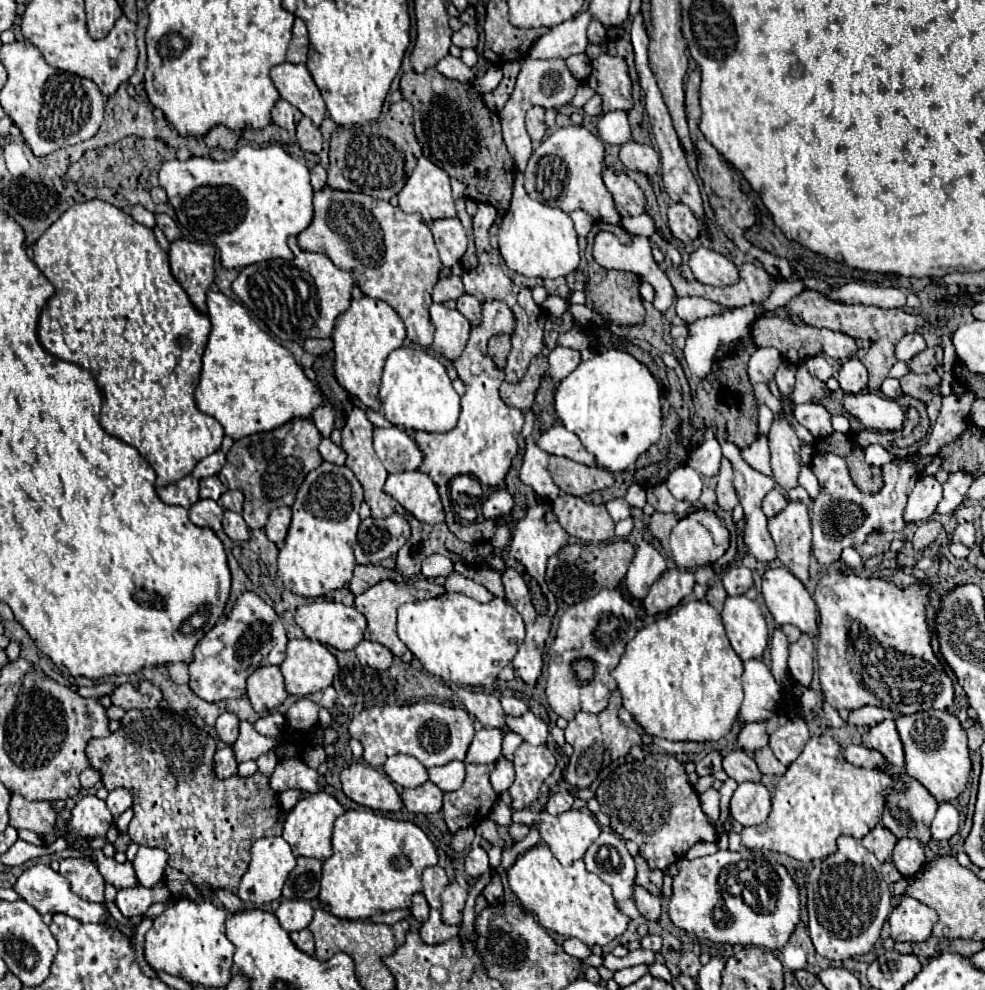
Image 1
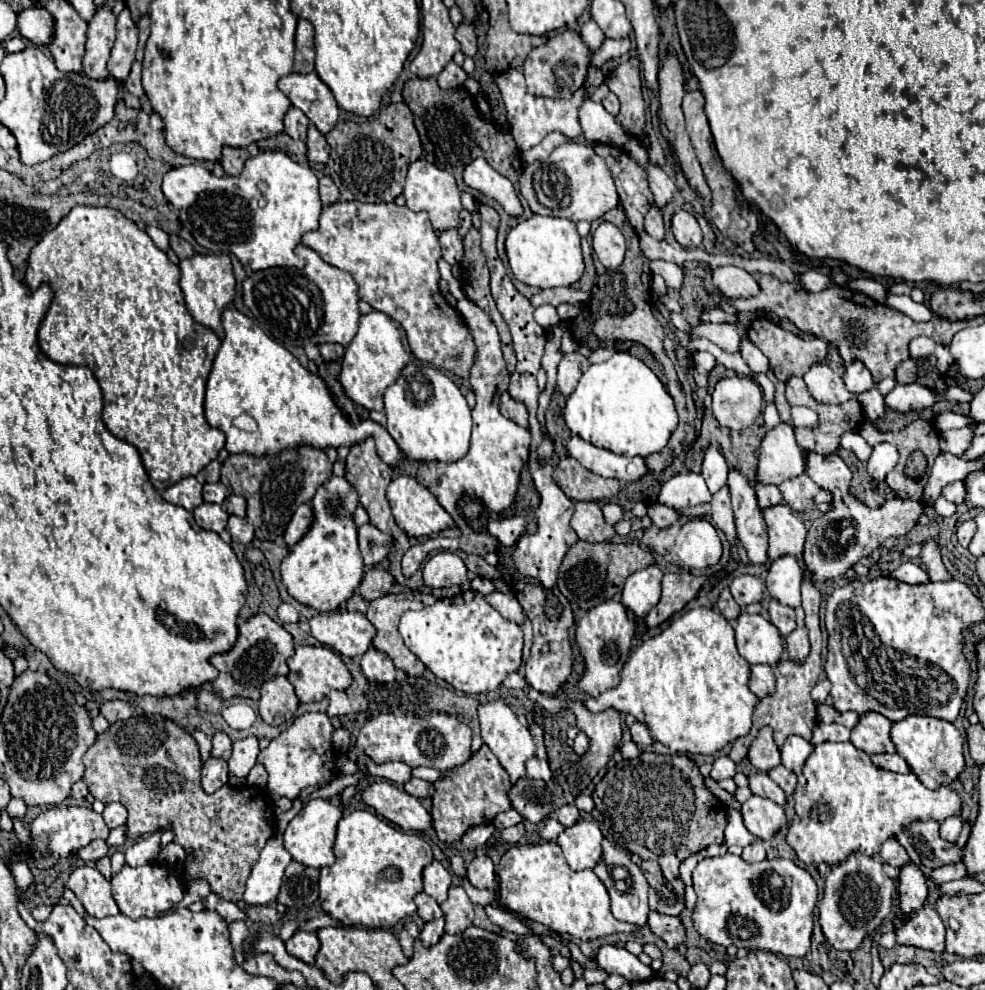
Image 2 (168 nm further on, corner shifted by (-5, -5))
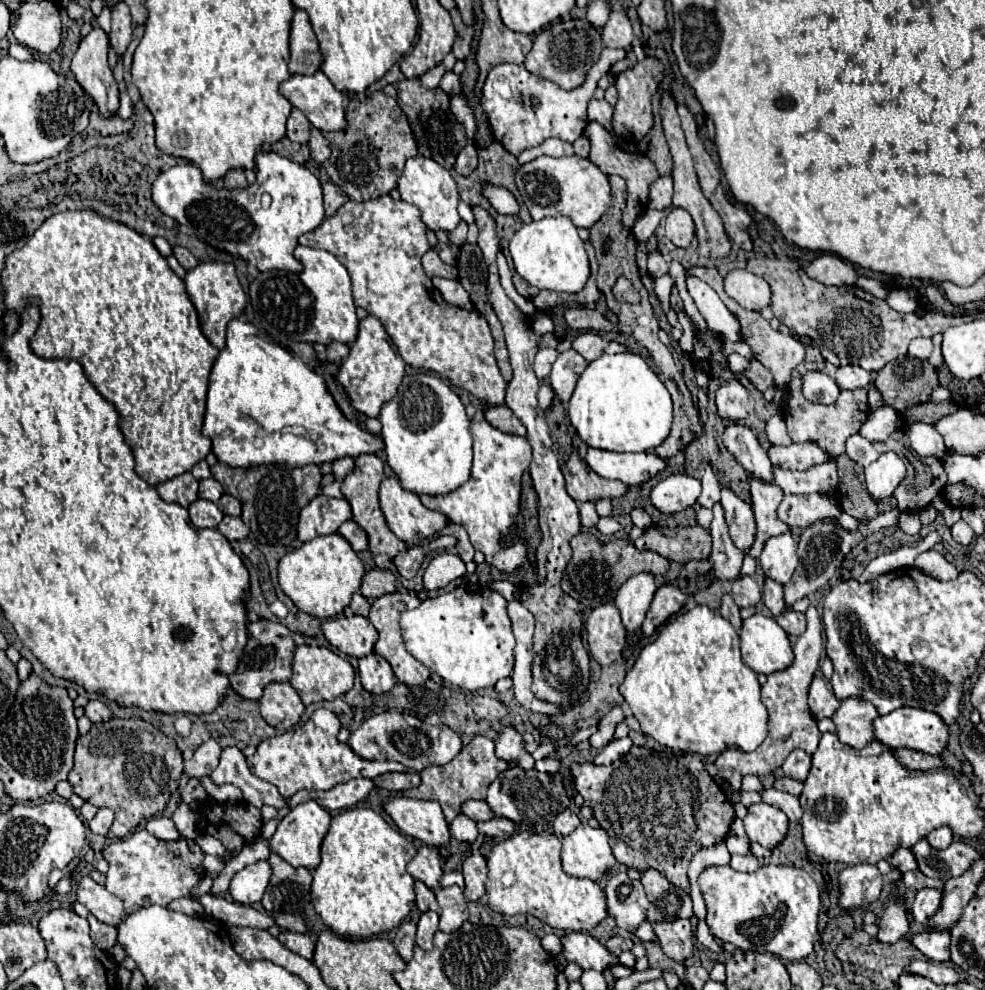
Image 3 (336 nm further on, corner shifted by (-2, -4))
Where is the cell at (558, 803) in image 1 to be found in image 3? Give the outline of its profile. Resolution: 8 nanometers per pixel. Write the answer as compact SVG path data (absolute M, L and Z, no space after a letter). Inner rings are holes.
M565 810L565 812L561 812L559 816L555 816L555 820L553 820L553 830L555 830L557 836L565 836L565 834L573 832L579 824L581 824L579 816L577 816L575 812L571 812L571 810Z

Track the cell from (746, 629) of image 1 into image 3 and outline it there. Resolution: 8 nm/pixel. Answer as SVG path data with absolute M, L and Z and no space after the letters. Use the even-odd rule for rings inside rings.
M755 614L741 626L743 662L761 674L785 670L793 660L793 650L785 630L769 616Z

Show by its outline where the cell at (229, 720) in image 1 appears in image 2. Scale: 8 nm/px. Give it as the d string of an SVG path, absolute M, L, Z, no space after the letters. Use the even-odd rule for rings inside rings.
M216 733L212 737L212 757L228 759L232 753L232 739L226 733Z

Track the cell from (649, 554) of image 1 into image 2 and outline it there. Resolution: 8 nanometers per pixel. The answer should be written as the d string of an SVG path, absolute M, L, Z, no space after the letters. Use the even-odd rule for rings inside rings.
M650 565L632 573L622 589L622 605L630 609L636 617L646 617L660 599L660 581L662 571L658 569L658 565Z

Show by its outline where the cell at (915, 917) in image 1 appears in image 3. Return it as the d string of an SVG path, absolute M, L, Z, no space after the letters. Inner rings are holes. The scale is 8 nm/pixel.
M923 930L913 934L911 944L933 962L949 960L949 930Z

